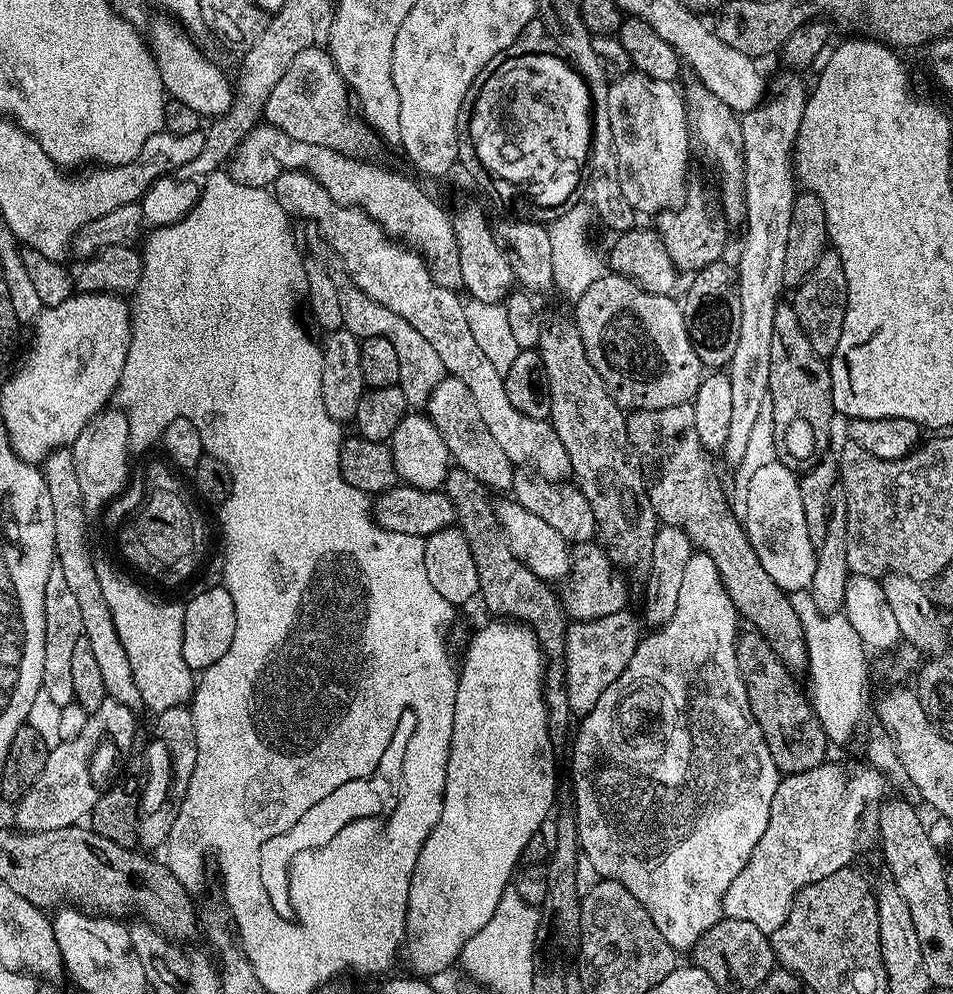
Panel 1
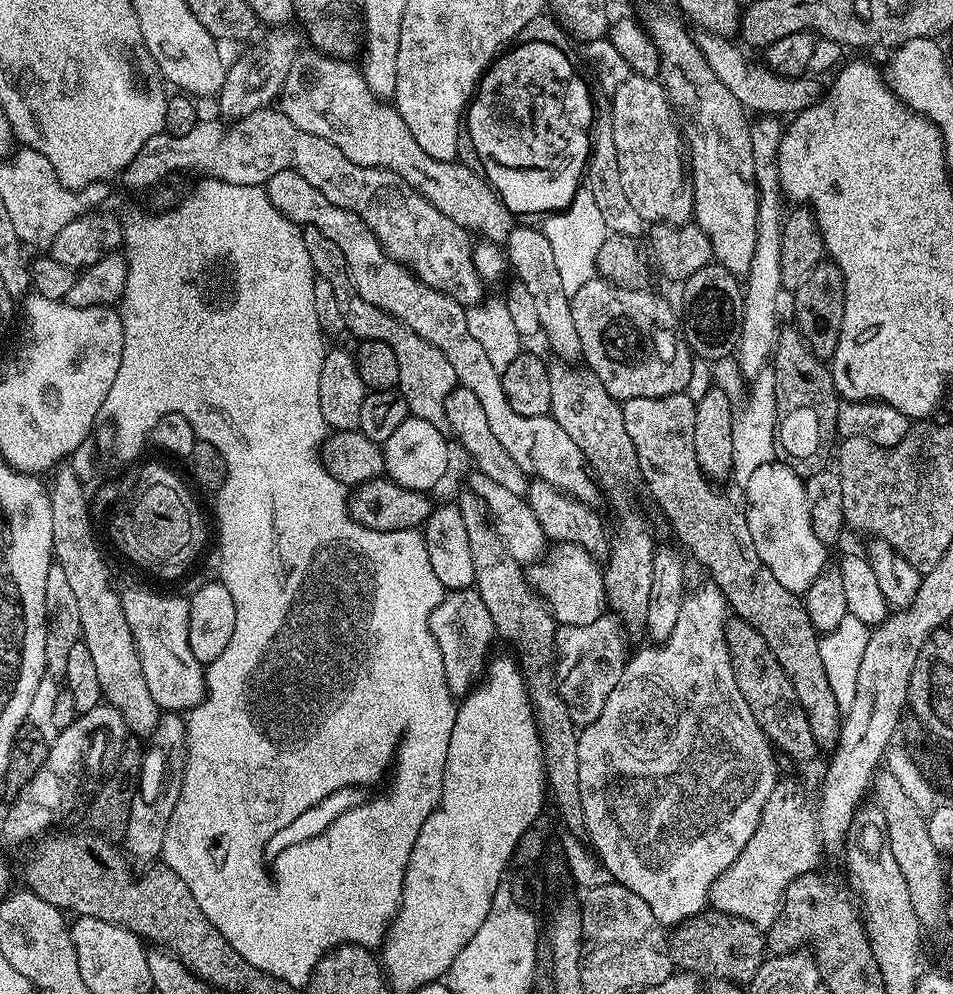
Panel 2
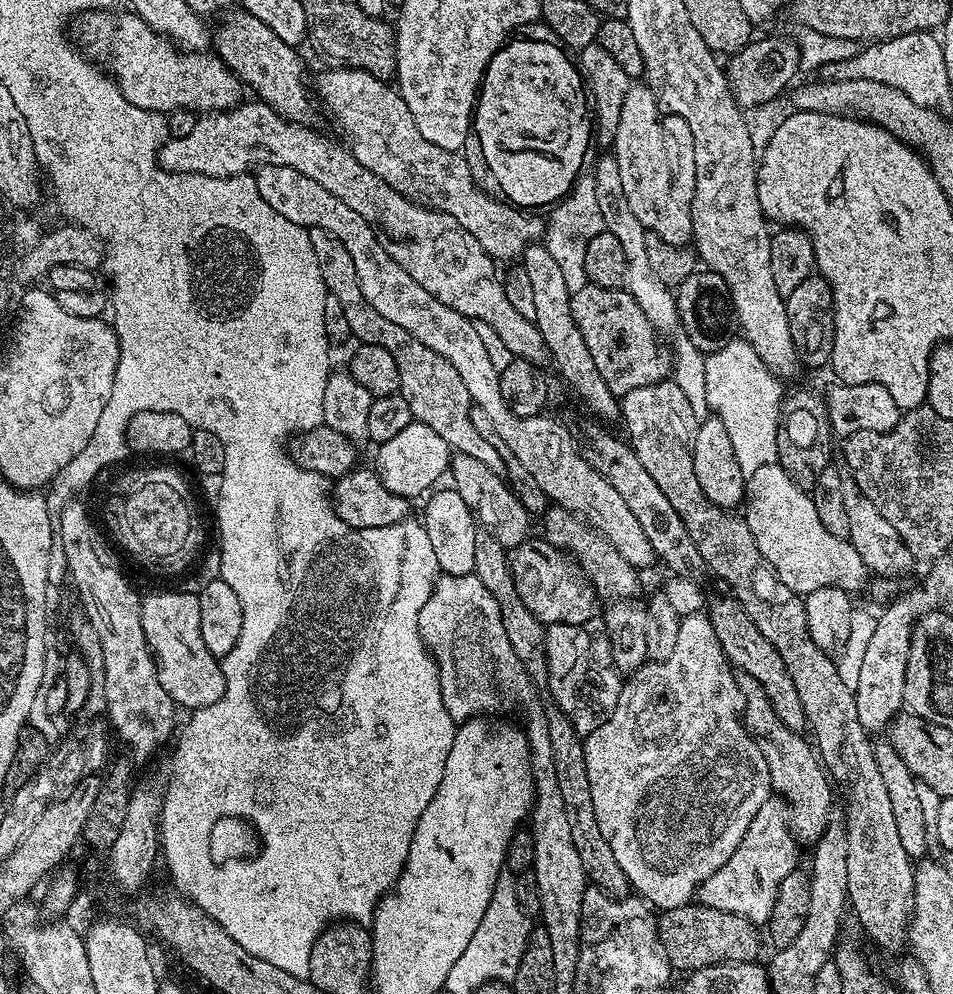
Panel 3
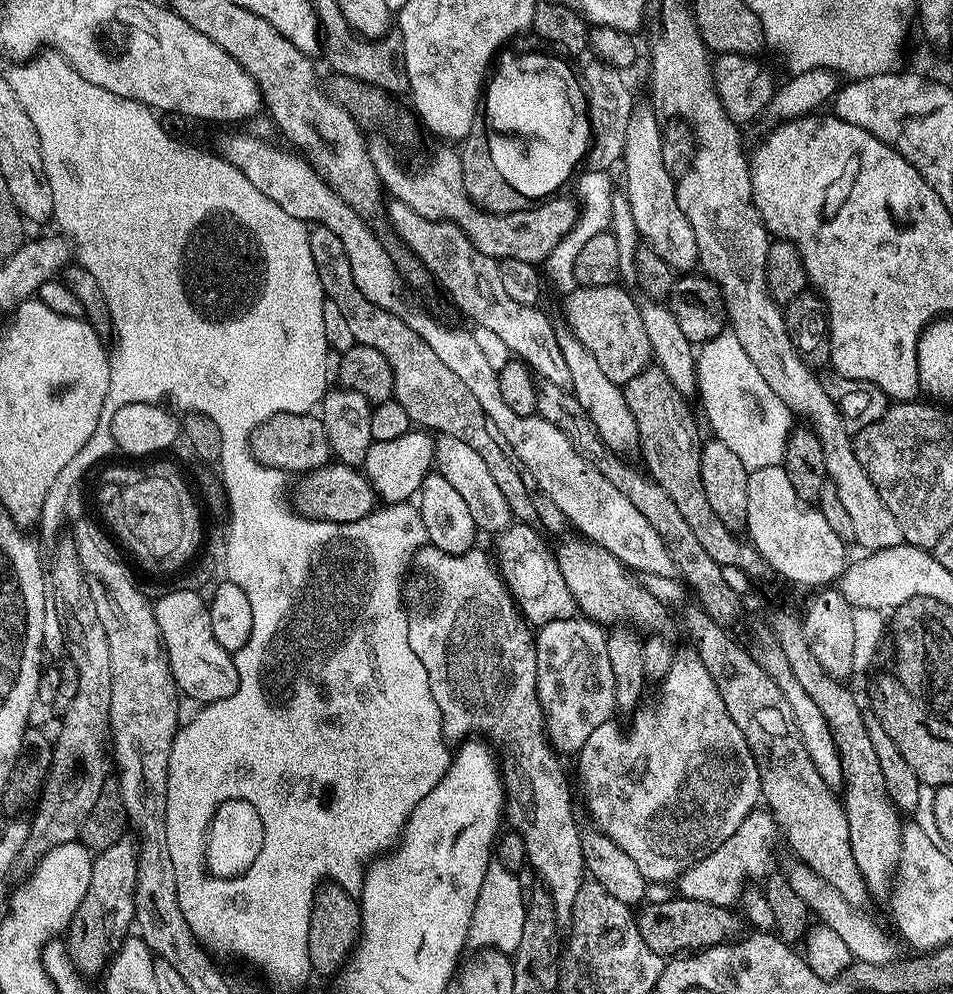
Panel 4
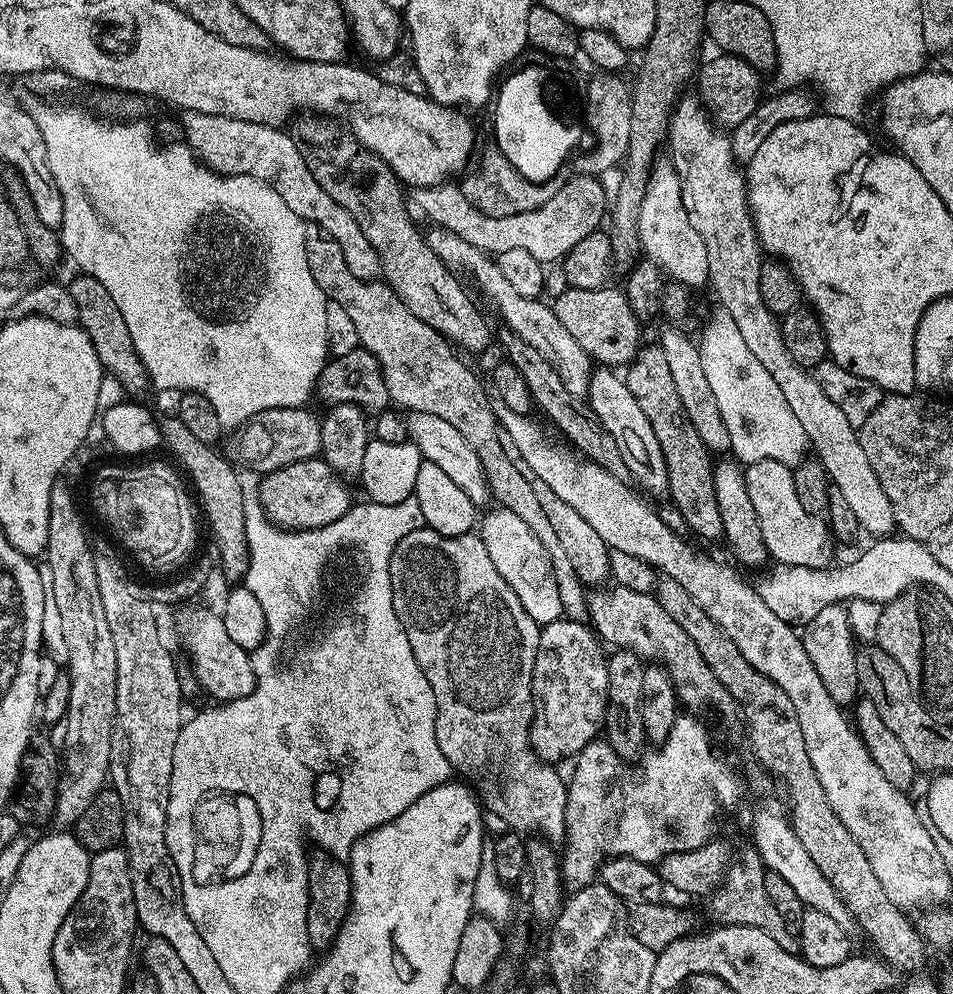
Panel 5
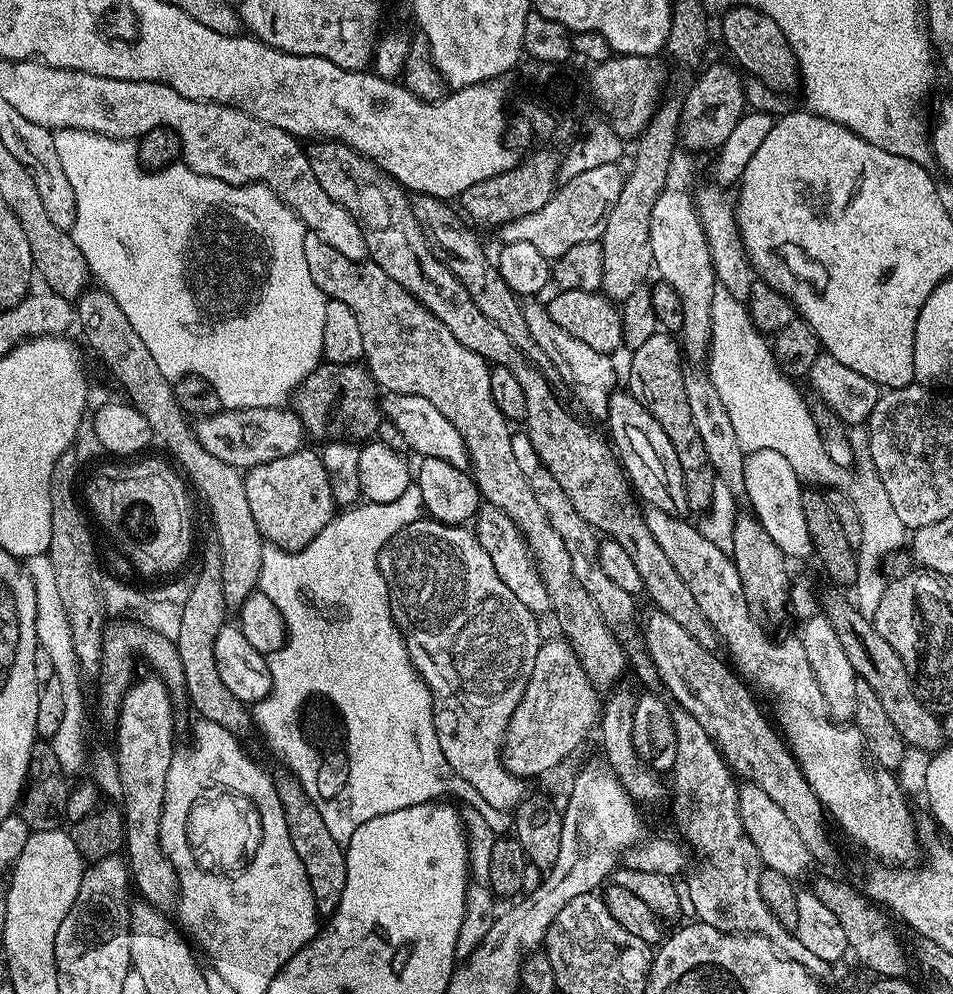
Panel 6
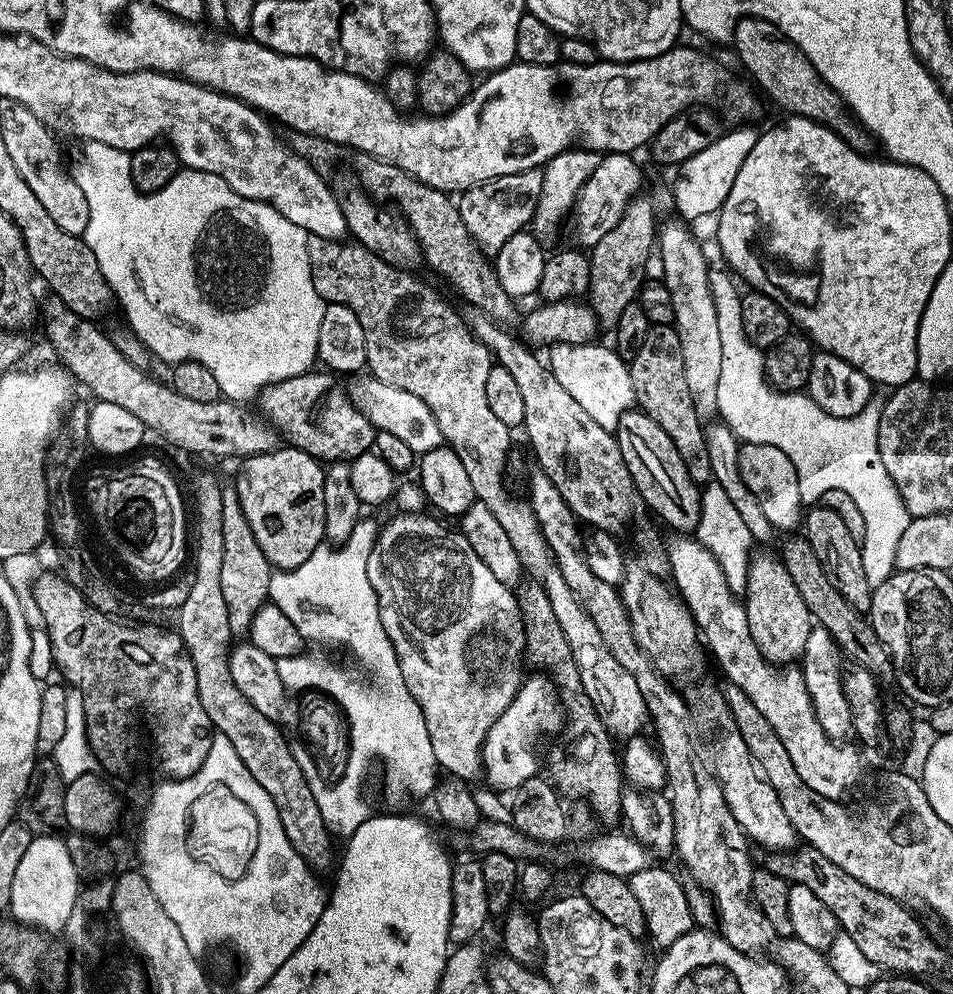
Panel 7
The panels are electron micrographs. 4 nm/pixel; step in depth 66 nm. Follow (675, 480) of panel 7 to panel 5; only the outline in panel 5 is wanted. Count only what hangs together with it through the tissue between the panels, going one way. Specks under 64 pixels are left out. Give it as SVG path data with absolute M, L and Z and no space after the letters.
M607 366L593 367L592 375L588 377L586 403L600 420L602 427L610 435L615 436L618 450L622 454L626 466L631 470L635 483L645 493L667 493L668 471L664 455L658 446L658 438L654 438L650 420L646 418L646 414L642 414L642 406L638 406L638 398L634 398L634 394L630 394L627 379L623 375L616 375L620 374Z

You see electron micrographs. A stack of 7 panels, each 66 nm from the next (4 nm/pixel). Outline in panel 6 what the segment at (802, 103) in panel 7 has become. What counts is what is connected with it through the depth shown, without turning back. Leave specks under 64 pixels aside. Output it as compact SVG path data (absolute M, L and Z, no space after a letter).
M729 8L723 16L720 36L724 39L729 54L733 56L731 59L749 77L757 76L766 87L773 88L776 92L788 92L795 84L797 87L801 83L802 77L796 66L796 55L792 53L792 47L788 45L786 38L779 35L778 22L774 22L774 18L770 18L757 8Z

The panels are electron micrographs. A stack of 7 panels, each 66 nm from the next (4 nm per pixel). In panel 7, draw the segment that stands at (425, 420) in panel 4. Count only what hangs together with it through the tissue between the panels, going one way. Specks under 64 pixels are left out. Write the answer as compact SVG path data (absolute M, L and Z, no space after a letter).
M324 242L320 249L315 249L312 281L318 294L326 302L345 304L358 314L358 322L366 330L367 371L402 390L410 390L410 394L418 394L430 406L445 441L455 448L466 466L477 501L490 506L520 555L523 569L546 590L566 634L572 659L579 666L581 680L594 693L604 723L617 737L641 735L650 713L634 674L610 654L610 646L606 646L601 631L594 626L594 618L590 618L574 590L566 586L566 578L562 578L560 564L546 542L531 499L515 496L504 481L513 433L490 410L490 402L486 402L486 377L494 363L491 350L472 335L466 320L426 281L396 280L397 269L371 248L359 242L344 243Z

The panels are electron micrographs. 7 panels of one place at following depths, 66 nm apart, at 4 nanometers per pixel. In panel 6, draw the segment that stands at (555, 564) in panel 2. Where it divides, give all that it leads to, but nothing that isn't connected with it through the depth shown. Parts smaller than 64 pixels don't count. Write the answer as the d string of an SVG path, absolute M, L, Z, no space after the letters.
M484 502L474 517L474 531L480 539L482 550L490 554L494 570L498 570L502 582L506 582L506 587L514 593L514 598L518 598L518 602L522 602L526 610L537 614L547 613L550 609L550 594L546 594L546 582L542 582L542 578L536 573L536 563L532 560L528 544L518 526L510 522L510 518L506 518L506 514L498 510L498 506Z

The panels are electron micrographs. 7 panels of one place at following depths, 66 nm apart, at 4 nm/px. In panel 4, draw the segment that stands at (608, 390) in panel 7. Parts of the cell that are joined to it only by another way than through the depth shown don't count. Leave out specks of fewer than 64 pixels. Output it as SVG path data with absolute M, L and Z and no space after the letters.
M392 200L387 208L388 220L400 239L397 241L428 269L475 327L485 327L498 334L513 357L525 362L536 360L535 367L540 367L545 377L560 378L565 375L564 359L556 345L553 323L539 307L518 303L507 293L502 285L499 263L492 256L482 254L456 223L422 218L420 214L414 214L410 206L397 200Z

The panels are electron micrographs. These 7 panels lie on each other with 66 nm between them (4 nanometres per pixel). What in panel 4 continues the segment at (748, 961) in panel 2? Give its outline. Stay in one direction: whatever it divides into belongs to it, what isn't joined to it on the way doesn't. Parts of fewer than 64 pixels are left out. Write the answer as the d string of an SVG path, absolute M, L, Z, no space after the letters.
M675 899L656 900L653 904L645 903L639 909L636 925L642 934L642 942L646 942L646 946L650 946L654 954L665 958L676 958L681 954L699 952L700 949L715 944L735 941L741 935L741 917L739 915L736 917L732 908L719 908L710 902Z

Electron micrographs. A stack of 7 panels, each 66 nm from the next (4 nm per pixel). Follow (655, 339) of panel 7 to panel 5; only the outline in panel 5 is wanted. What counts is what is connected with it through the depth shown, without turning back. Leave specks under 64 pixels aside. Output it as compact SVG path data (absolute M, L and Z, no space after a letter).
M658 346L641 347L631 364L626 368L626 379L630 394L638 398L638 406L642 406L642 414L650 420L654 430L654 438L658 438L658 446L664 455L668 471L668 491L672 496L671 507L677 508L684 519L684 527L690 533L701 536L704 540L719 541L724 535L722 530L722 514L718 514L718 500L714 498L713 453L698 438L698 430L690 422L686 410L682 406L682 398L678 398L678 389L674 386L674 378L670 378L670 366L666 363L666 354Z

